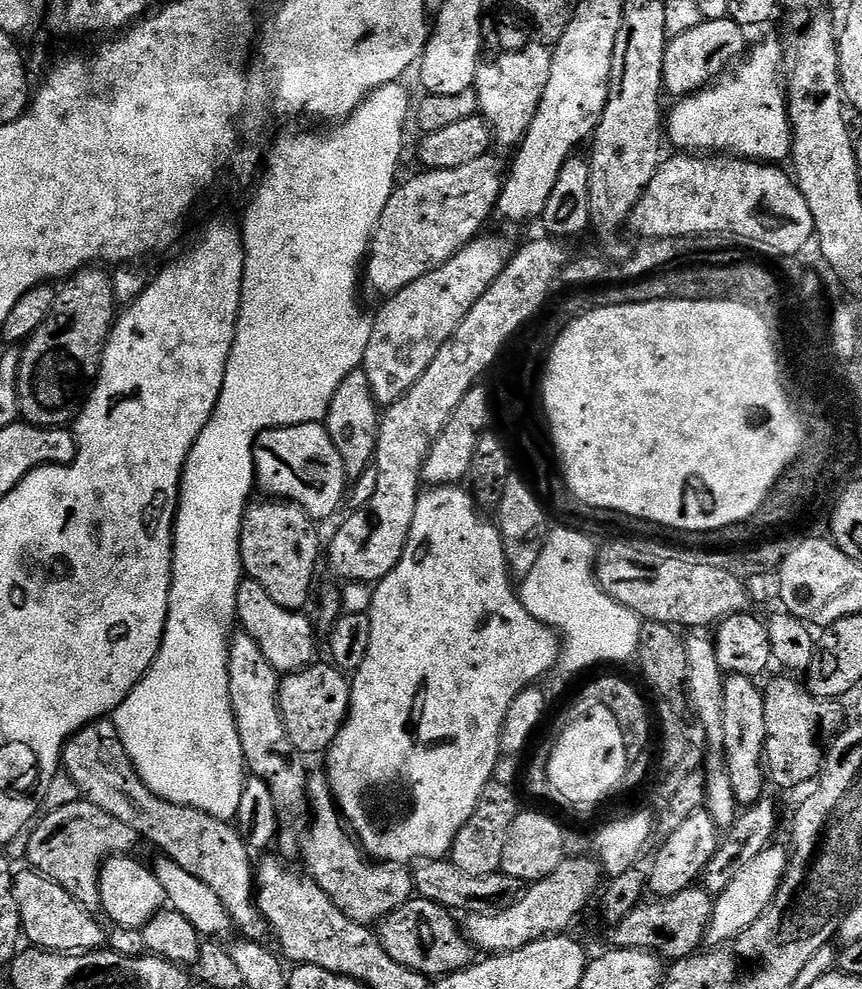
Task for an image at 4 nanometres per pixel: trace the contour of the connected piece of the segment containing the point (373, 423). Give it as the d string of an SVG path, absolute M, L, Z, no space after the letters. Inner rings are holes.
M357 370L346 374L342 386L338 386L334 393L334 402L330 402L326 427L330 438L338 446L338 454L342 454L344 470L349 477L361 476L367 468L373 467L381 415L367 372Z

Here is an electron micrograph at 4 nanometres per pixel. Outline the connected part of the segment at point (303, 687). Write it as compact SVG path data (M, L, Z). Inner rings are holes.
M320 663L285 675L280 682L280 713L288 728L292 747L300 754L323 753L332 745L348 717L348 703L352 700L349 677L331 663Z

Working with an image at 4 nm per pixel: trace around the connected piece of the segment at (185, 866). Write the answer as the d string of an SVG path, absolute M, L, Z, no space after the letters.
M101 718L87 724L67 741L62 768L83 799L106 810L106 814L114 814L118 822L126 822L137 837L153 840L163 855L182 866L182 870L194 874L194 878L206 882L232 915L233 925L241 928L249 941L260 942L265 939L264 935L269 935L268 922L256 907L254 856L239 831L227 820L219 820L202 810L171 804L154 795L140 780L111 719Z

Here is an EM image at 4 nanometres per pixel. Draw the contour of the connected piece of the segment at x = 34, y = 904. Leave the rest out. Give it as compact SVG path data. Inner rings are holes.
M35 870L27 871L17 871L14 876L15 911L18 913L23 939L28 939L29 945L61 954L79 954L85 950L103 949L104 928L96 921L97 917L87 912L69 892L62 890L62 886L58 886L53 880L48 880Z

